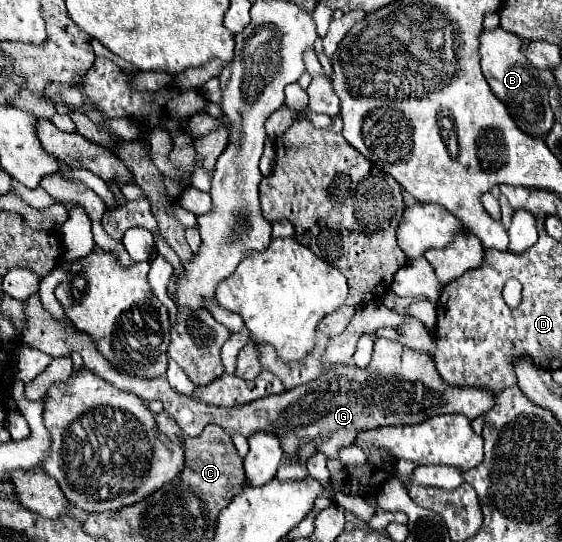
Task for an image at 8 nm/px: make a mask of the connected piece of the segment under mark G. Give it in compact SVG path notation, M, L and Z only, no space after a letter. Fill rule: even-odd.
M34 294L26 300L26 318L28 326L20 334L22 344L38 348L50 356L66 356L68 352L78 352L84 360L84 368L98 378L120 390L140 396L144 402L162 400L164 410L174 416L184 434L198 436L206 424L218 424L228 434L242 434L246 438L256 432L268 432L280 440L282 452L288 460L296 460L304 442L314 442L314 446L328 458L338 458L338 448L354 444L354 436L360 430L386 424L422 422L434 414L464 414L466 418L474 420L494 406L494 394L490 394L488 388L450 386L440 378L432 356L416 352L388 338L376 340L372 362L366 368L332 366L318 380L302 384L294 390L286 390L278 396L266 396L232 408L212 406L172 390L166 376L148 380L120 372L100 354L92 336L78 330L70 322L56 320L48 310L44 310L40 294Z

